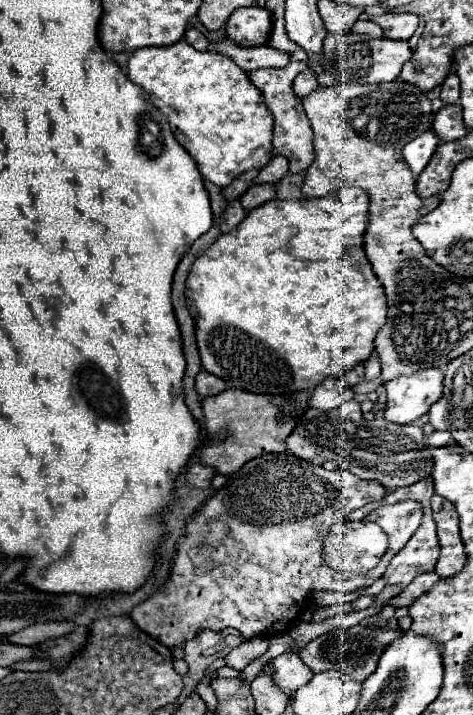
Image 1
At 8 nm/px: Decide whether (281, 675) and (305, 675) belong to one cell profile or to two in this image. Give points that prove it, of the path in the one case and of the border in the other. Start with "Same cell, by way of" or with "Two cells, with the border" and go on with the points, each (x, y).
Same cell, by way of (293, 677)

